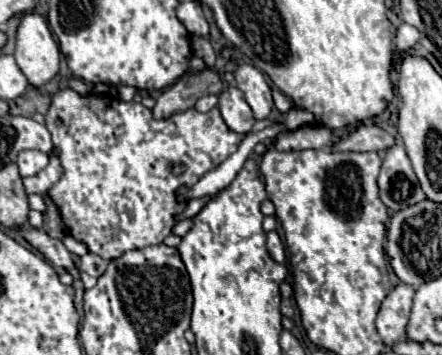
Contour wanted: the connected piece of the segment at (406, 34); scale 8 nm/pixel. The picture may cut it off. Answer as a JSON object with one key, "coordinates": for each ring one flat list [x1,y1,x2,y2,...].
{"coordinates":[[402,23,398,29,396,29,396,35,394,35,394,53,396,55,404,55,408,53,416,41,418,41,420,33,416,31,416,27,408,25,408,23]]}

